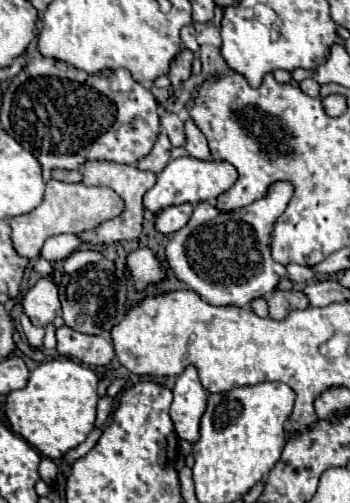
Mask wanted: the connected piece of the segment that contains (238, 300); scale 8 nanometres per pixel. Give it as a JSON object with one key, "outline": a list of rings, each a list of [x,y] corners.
{"outline":[[[275,184],[263,200],[257,200],[257,202],[253,202],[245,208],[233,210],[233,212],[219,212],[209,202],[197,204],[189,224],[185,228],[181,228],[179,232],[175,232],[167,244],[165,254],[167,254],[167,264],[169,264],[171,272],[181,282],[185,282],[191,290],[199,292],[199,296],[203,296],[203,300],[207,300],[211,304],[219,304],[219,306],[227,306],[227,304],[247,306],[251,300],[273,292],[277,282],[287,272],[285,272],[283,264],[279,264],[271,258],[271,232],[273,232],[277,218],[285,212],[289,198],[291,198],[291,184]]]}

